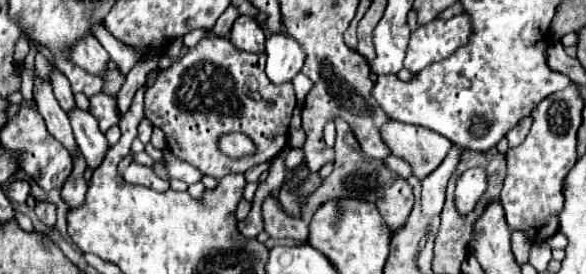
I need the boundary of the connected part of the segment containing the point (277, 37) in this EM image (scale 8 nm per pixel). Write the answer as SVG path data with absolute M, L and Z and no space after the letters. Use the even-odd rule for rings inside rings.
M273 34L267 40L265 54L267 54L265 74L273 84L291 82L301 72L305 60L305 52L301 50L299 42L283 34Z

